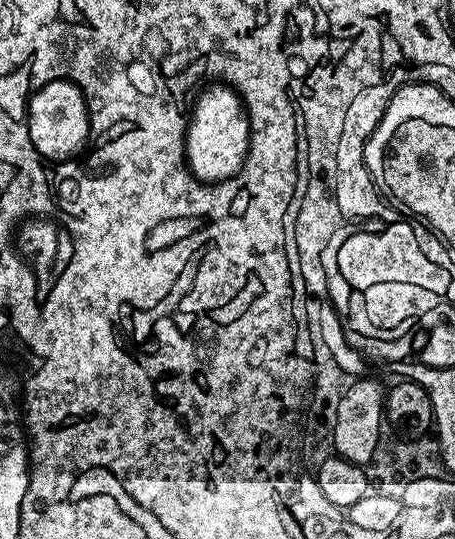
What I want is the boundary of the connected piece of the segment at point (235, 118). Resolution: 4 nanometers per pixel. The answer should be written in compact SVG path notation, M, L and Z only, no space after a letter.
M208 87L199 95L196 106L193 109L191 106L184 131L186 168L192 176L199 178L222 178L236 169L244 152L244 113L240 113L240 105L236 104L236 97L232 97L228 89Z

